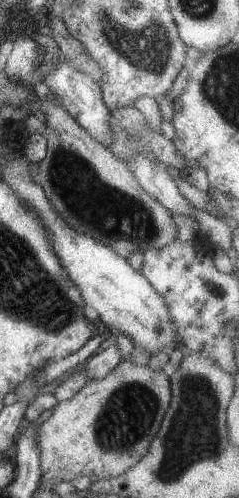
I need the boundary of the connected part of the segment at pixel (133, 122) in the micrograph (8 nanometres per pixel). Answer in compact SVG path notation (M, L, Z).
M133 105L127 108L112 109L110 124L114 133L114 142L109 149L121 159L128 159L133 154L147 152L158 162L183 170L186 165L183 154L175 144L165 138L161 131L153 132L143 114Z

